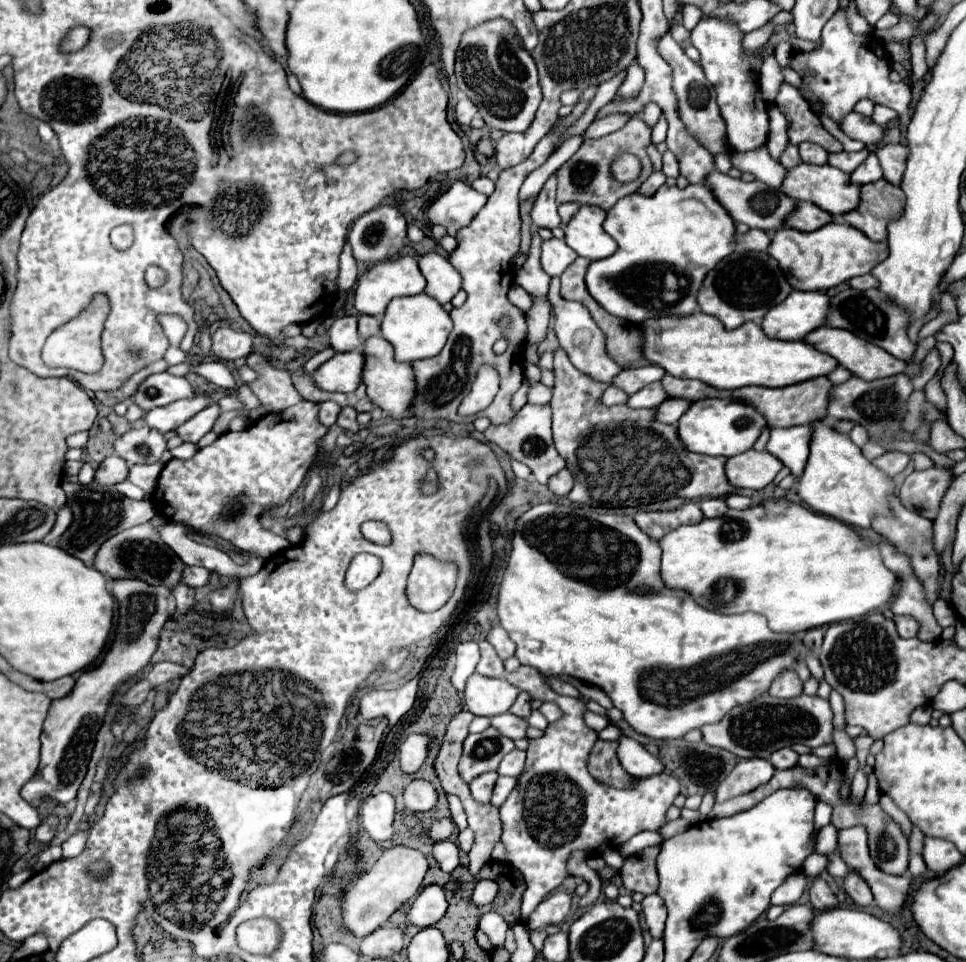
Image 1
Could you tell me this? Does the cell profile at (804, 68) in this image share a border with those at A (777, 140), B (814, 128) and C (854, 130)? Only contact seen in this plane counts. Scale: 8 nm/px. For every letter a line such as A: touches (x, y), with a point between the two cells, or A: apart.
A: apart
B: touches (808, 104)
C: touches (844, 117)

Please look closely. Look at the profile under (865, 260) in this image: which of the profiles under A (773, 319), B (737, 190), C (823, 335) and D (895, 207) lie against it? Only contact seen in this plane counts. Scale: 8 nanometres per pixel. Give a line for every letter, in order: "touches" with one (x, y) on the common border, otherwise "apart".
A: touches (808, 290)
B: touches (778, 229)
C: apart
D: touches (861, 231)

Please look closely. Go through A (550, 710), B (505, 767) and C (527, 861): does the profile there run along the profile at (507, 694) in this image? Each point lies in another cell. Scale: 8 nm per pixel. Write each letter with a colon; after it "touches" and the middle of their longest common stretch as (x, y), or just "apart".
A: apart
B: apart
C: touches (512, 684)

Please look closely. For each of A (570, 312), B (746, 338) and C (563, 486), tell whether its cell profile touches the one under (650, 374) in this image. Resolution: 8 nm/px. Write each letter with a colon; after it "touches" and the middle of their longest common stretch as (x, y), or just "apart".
A: touches (614, 375)
B: touches (659, 365)
C: apart

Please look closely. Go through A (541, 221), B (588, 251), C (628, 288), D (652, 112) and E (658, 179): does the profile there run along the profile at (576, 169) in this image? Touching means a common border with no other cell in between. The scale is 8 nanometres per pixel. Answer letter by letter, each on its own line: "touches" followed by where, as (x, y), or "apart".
A: touches (556, 189)
B: touches (595, 205)
C: touches (620, 199)
D: touches (645, 122)
E: touches (645, 180)

